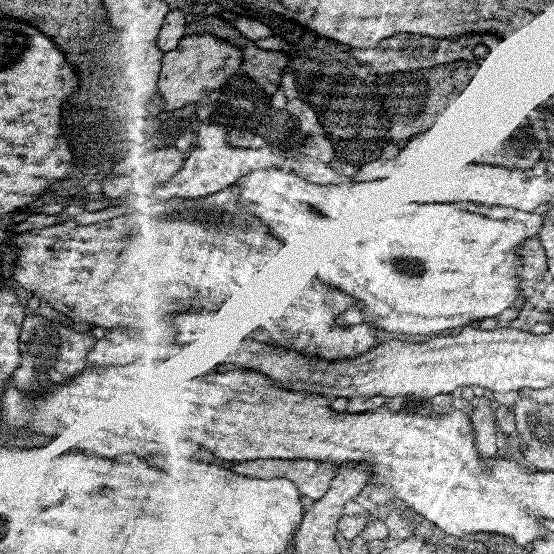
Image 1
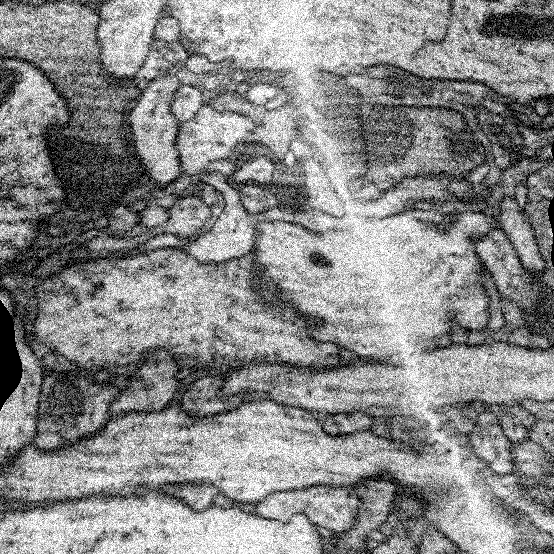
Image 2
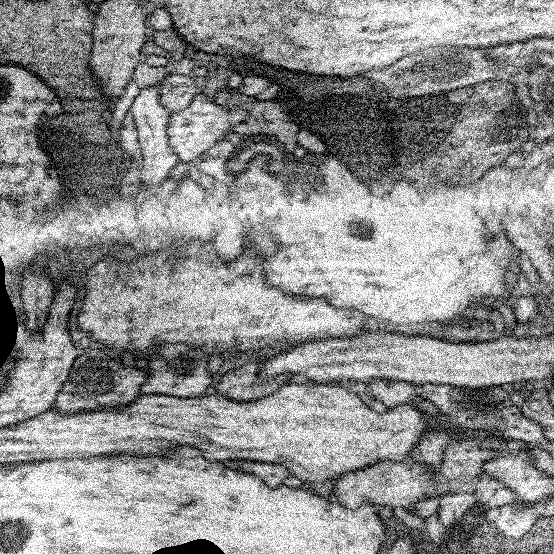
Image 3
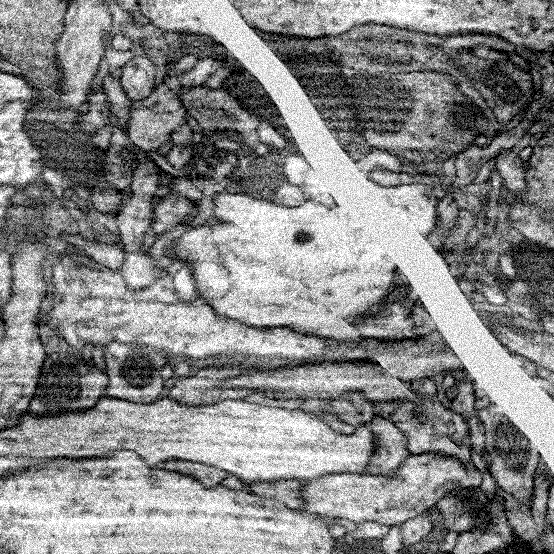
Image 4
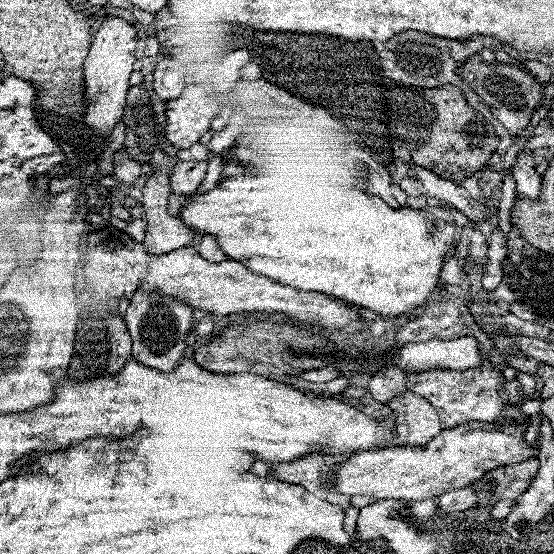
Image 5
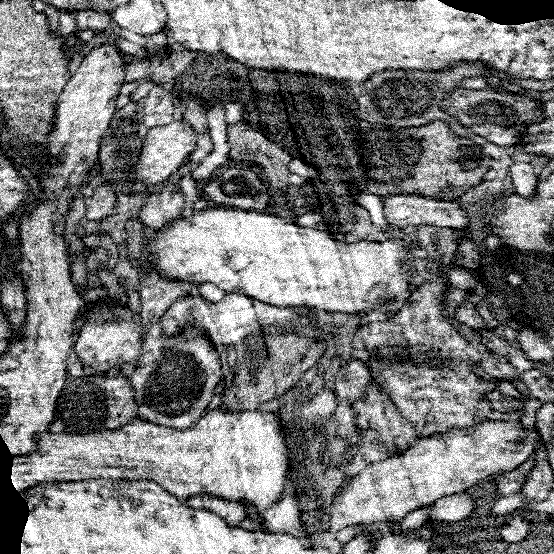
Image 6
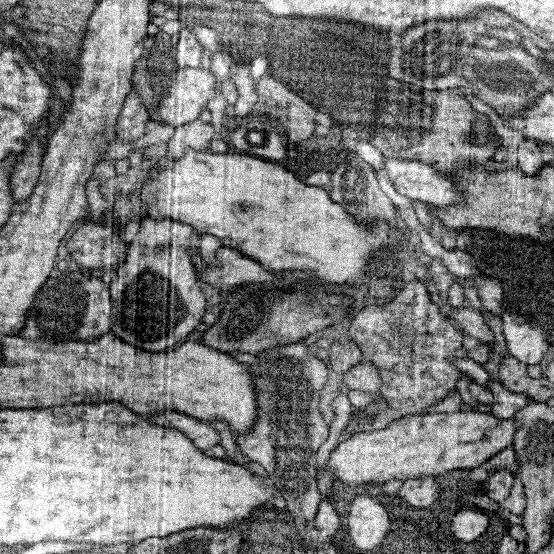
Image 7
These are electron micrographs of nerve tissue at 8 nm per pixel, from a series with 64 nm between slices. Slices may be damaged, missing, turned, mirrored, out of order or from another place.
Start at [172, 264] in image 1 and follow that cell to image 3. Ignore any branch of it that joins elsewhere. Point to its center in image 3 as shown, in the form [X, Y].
[129, 307]

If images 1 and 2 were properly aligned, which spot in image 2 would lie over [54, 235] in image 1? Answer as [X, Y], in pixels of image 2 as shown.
[63, 284]

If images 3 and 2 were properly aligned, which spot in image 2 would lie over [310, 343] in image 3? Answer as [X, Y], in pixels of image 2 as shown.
[287, 363]

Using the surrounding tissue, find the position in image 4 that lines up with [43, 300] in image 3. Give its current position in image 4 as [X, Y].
[4, 297]

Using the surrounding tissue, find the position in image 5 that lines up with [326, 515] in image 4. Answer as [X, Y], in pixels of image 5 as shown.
[343, 495]

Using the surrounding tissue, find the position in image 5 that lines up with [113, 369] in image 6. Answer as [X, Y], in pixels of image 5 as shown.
[113, 296]

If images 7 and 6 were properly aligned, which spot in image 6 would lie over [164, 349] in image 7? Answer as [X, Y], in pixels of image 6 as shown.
[190, 422]

